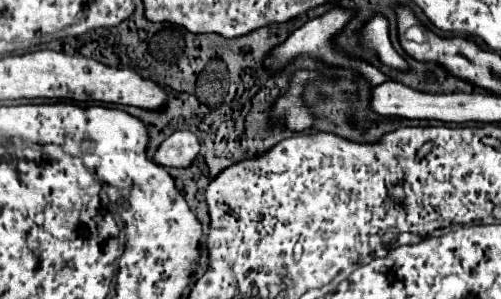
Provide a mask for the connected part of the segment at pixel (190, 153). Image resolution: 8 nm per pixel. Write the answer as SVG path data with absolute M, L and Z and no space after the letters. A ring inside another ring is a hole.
M175 131L161 143L155 153L155 161L163 167L189 167L199 155L199 139L191 131Z

